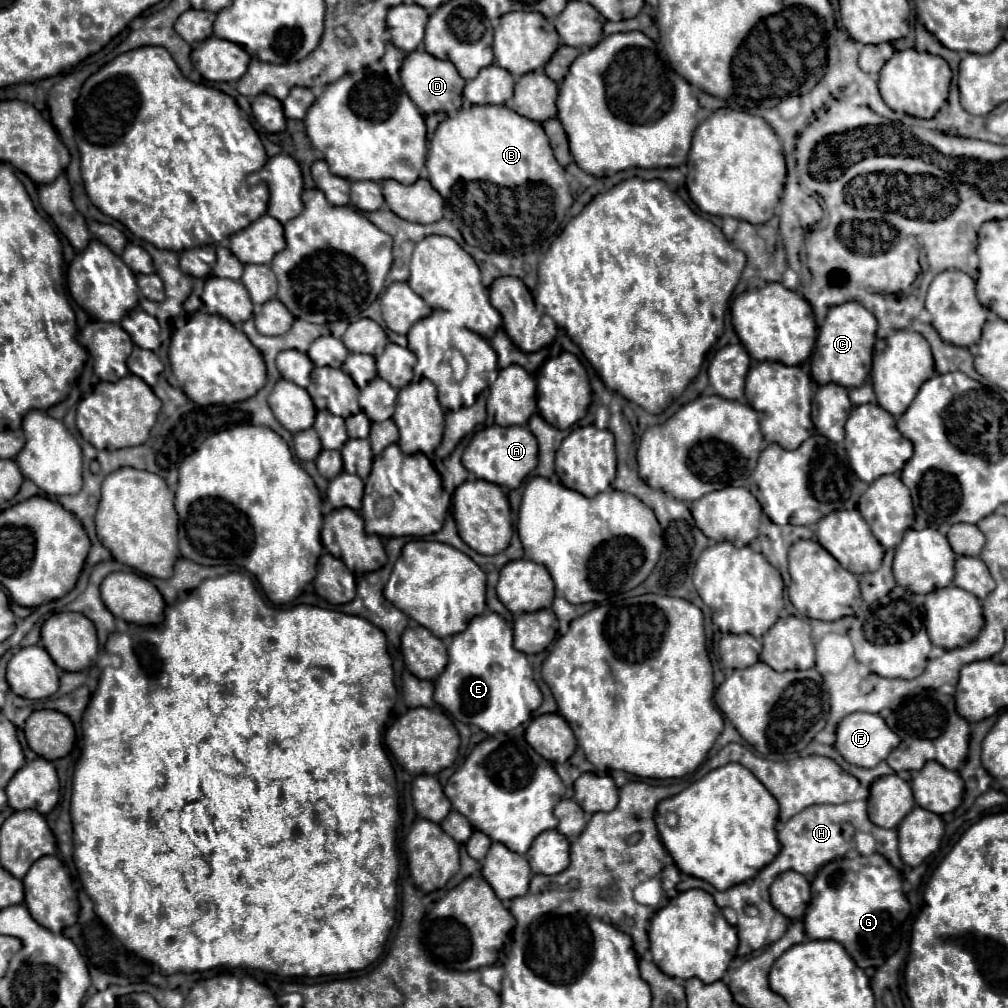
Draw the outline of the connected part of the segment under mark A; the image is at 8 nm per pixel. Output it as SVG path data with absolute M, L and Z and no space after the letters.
M491 425L475 433L469 447L463 453L463 465L475 473L477 479L497 483L499 487L517 489L523 479L537 467L537 439L527 427L499 427Z

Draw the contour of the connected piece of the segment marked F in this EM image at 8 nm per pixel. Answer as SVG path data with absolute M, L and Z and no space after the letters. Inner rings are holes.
M851 713L837 725L837 741L835 749L843 755L843 759L857 767L875 767L899 745L899 737L887 727L881 715L875 713Z

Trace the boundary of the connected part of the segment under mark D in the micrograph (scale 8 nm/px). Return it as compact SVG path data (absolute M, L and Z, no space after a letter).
M413 51L405 57L401 67L401 83L407 95L413 99L413 103L425 113L437 113L437 111L451 111L457 107L457 97L463 99L463 87L465 79L457 73L453 63L441 61L425 51Z

